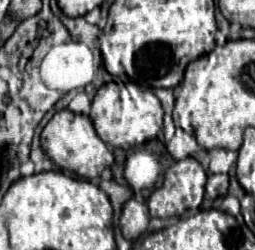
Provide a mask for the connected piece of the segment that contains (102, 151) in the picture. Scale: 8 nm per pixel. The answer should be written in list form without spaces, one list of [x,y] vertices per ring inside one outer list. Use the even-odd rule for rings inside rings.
[[[60,110],[52,116],[52,120],[42,130],[42,148],[48,154],[48,158],[58,164],[64,170],[76,172],[82,178],[98,178],[104,168],[114,164],[114,154],[108,150],[108,146],[98,138],[92,120],[82,114],[74,114],[70,110]]]

